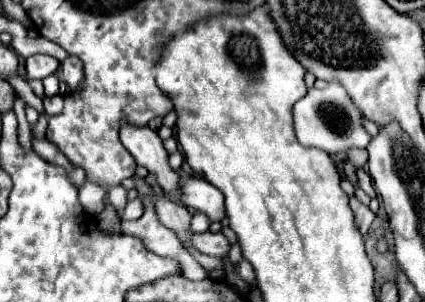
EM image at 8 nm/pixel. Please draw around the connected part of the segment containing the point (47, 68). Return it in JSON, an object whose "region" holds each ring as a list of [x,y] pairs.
{"region":[[[37,54],[37,56],[27,58],[25,68],[27,68],[27,78],[43,80],[45,76],[51,76],[57,72],[59,60],[53,56],[47,56],[47,54]]]}

